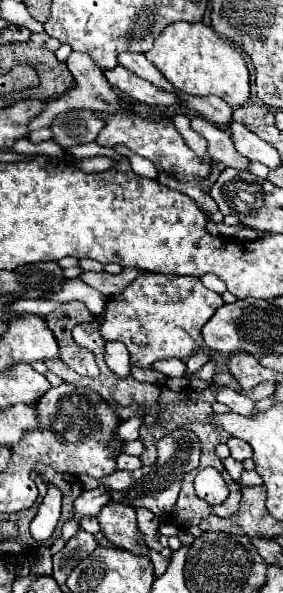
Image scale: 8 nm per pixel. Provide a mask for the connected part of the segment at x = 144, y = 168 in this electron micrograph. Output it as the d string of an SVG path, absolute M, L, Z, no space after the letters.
M114 146L114 150L116 150L120 156L126 156L126 158L130 160L130 166L132 166L132 170L134 170L138 176L152 178L152 180L158 178L158 170L156 170L156 166L154 166L150 160L146 160L146 158L142 158L142 156L136 156L136 154L130 152L126 146Z

